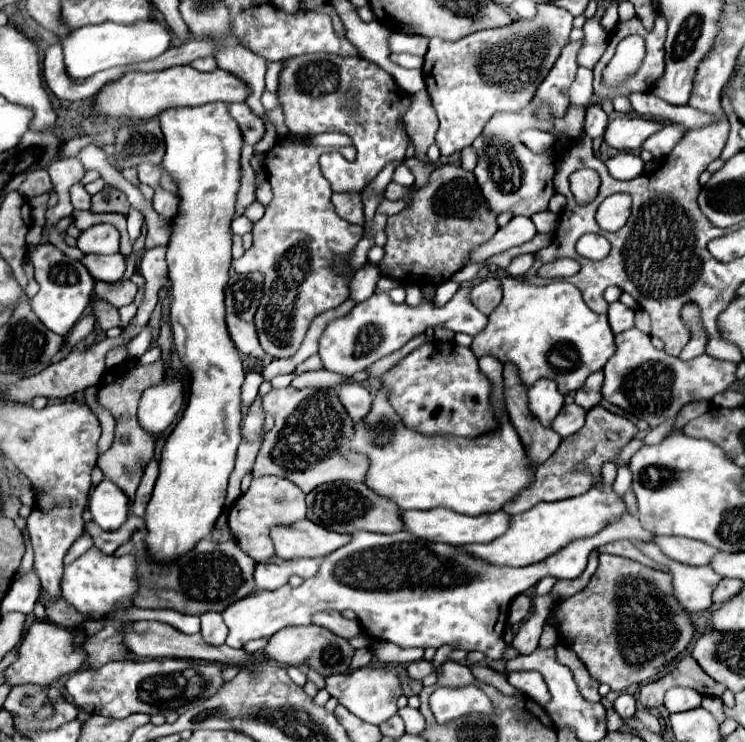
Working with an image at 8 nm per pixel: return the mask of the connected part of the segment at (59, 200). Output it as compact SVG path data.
M56 159L48 167L50 179L52 179L52 191L56 193L54 207L48 207L46 215L68 215L68 211L74 211L70 203L70 187L78 183L84 175L84 167L78 159Z

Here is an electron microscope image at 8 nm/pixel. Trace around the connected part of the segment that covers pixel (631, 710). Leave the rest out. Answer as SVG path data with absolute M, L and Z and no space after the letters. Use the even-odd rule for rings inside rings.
M622 693L616 701L614 701L614 711L620 717L632 717L636 713L636 699L630 693Z

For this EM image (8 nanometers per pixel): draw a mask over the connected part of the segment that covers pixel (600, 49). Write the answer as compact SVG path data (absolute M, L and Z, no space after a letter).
M596 15L586 19L582 29L586 35L584 35L584 49L580 49L580 55L578 55L578 63L592 67L590 63L596 63L604 53L604 47L608 43L608 33L600 27L600 19Z

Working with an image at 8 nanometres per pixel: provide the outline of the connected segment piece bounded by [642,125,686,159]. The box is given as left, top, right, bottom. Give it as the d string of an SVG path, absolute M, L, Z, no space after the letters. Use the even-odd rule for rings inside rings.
M664 125L660 131L656 131L654 135L650 135L642 143L642 149L650 151L654 159L664 159L668 155L668 151L676 145L676 141L680 141L680 135L684 135L684 131L686 129L682 129L682 127Z

